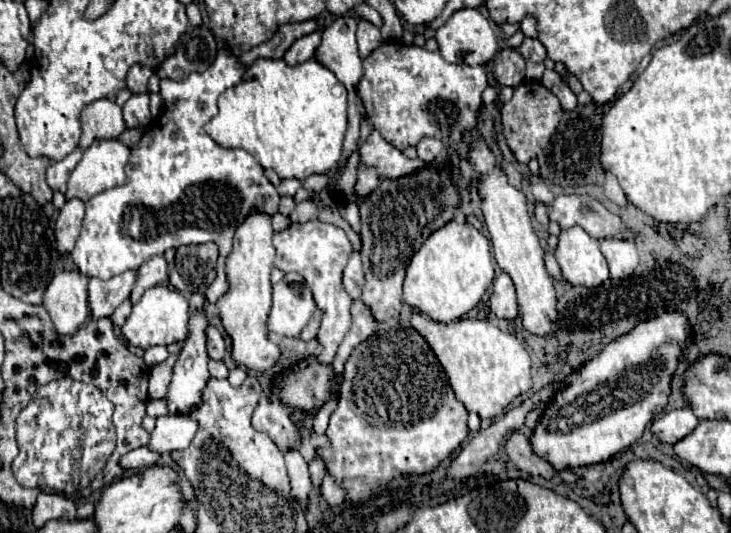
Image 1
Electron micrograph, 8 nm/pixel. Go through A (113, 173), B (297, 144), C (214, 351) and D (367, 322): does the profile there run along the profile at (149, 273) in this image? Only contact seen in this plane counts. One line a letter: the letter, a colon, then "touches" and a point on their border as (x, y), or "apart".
A: apart
B: apart
C: apart
D: apart

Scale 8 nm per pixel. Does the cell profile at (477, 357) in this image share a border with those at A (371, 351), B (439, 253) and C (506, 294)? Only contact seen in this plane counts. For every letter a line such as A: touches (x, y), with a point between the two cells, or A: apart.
A: touches (441, 365)
B: touches (437, 320)
C: touches (502, 318)

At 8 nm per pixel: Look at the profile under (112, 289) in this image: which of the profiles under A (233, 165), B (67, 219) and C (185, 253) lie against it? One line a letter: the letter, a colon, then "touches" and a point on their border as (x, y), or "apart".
A: touches (112, 276)
B: apart
C: apart

